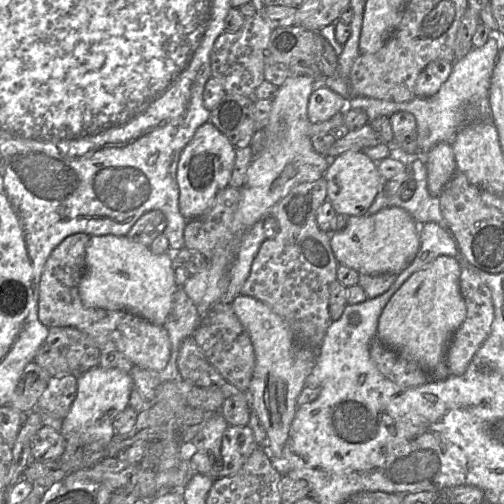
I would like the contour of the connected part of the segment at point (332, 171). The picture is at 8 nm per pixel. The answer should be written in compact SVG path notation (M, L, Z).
M346 151L331 159L324 178L327 185L327 201L331 203L337 214L347 217L367 214L368 209L381 193L384 182L378 164L363 151Z

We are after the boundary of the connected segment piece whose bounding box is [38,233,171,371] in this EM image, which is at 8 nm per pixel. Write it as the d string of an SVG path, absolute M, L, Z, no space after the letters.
M74 233L65 237L50 252L41 277L38 289L38 319L46 328L72 327L86 333L98 345L101 352L119 351L134 366L143 369L162 371L168 365L171 356L171 343L167 330L163 326L153 325L147 320L125 311L106 310L87 307L79 295L79 283L86 270L86 246L89 235Z

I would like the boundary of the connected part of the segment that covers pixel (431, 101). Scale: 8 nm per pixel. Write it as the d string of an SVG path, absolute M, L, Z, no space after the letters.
M492 35L482 47L473 48L465 57L455 61L450 77L433 96L426 98L414 97L412 100L402 103L362 96L351 96L348 98L347 108L364 111L368 116L368 123L380 116L390 117L397 112L412 114L417 124L417 147L425 158L428 151L436 144L451 142L459 130L463 108L466 104L469 104L470 99L480 99L488 96L492 70L501 46L501 39L497 35Z

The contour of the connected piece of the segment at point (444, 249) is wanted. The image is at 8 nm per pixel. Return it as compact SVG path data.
M434 222L421 225L420 248L410 265L399 273L390 290L395 292L416 271L423 269L439 256L457 258L459 249L452 234L444 227Z

